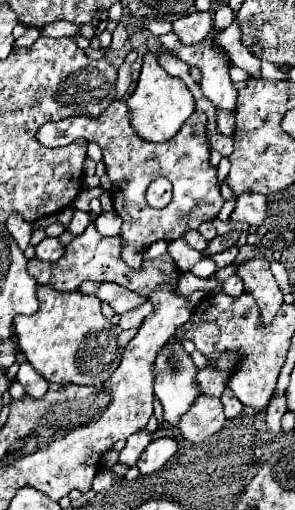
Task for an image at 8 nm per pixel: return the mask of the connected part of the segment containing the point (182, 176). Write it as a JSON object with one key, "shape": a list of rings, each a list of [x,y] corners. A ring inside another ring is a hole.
{"shape":[[[115,99],[111,105],[101,113],[101,117],[69,117],[61,121],[45,123],[37,139],[45,147],[63,147],[73,143],[75,139],[83,137],[87,141],[99,143],[103,149],[103,163],[107,167],[107,175],[111,177],[111,197],[113,207],[123,219],[121,227],[121,257],[127,261],[129,267],[141,265],[141,247],[147,247],[155,241],[173,241],[179,239],[185,231],[197,229],[203,221],[213,219],[219,209],[223,207],[223,199],[217,185],[217,171],[209,163],[209,145],[205,137],[207,115],[203,111],[195,111],[179,133],[165,143],[151,143],[143,141],[131,129],[131,119],[124,100]],[[157,177],[165,177],[173,185],[173,199],[165,209],[153,209],[145,201],[145,191],[149,183]]]}

